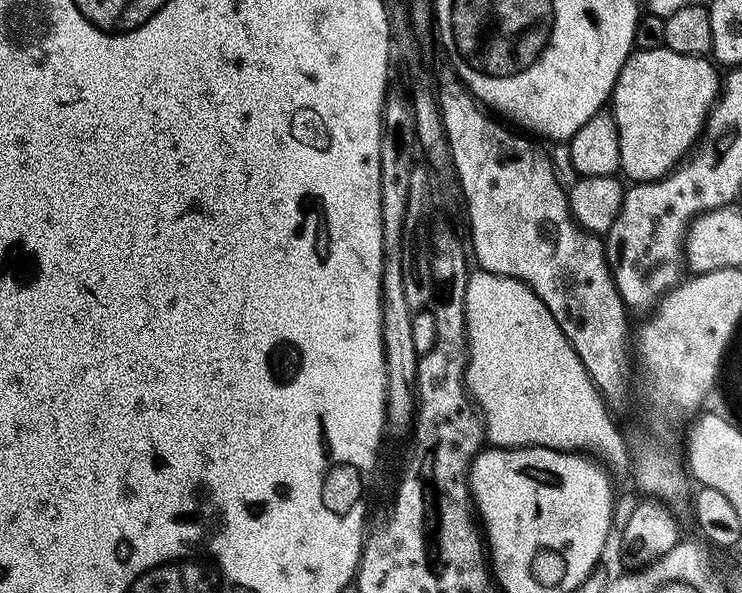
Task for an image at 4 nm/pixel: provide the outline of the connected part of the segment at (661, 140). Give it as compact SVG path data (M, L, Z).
M669 48L636 50L622 66L616 79L616 87L610 97L610 111L618 126L620 143L620 172L629 176L629 181L643 182L660 180L677 167L692 151L704 131L708 113L720 95L722 76L717 65L703 56L678 54Z

